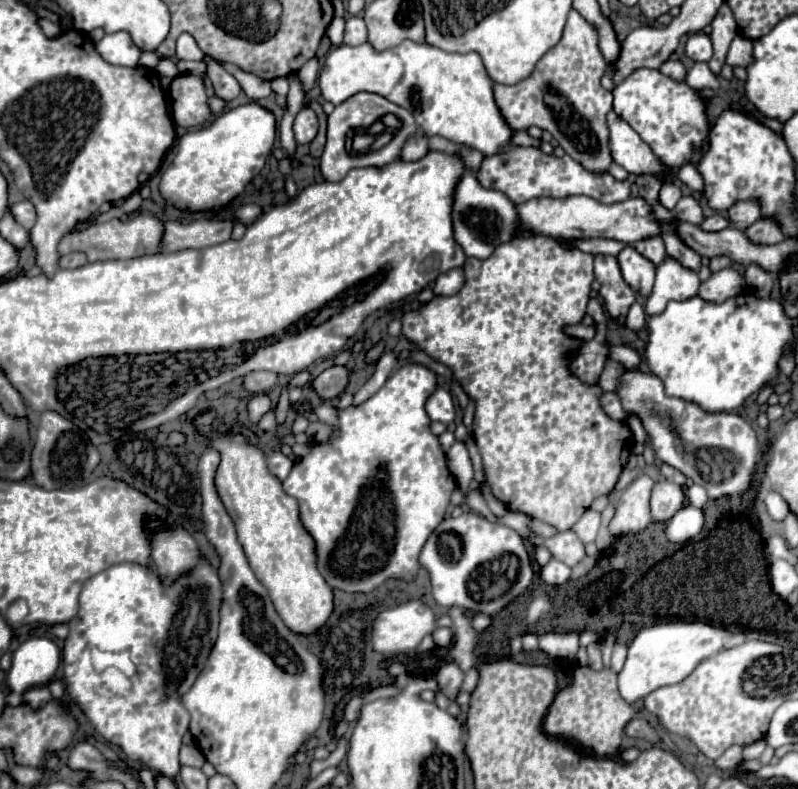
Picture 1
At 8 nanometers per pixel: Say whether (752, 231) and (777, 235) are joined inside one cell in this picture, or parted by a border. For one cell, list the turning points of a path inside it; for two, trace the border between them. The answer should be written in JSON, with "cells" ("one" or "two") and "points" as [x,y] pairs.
{"cells":"one","points":[[758,236]]}

